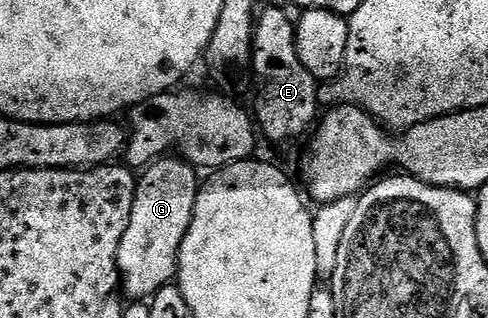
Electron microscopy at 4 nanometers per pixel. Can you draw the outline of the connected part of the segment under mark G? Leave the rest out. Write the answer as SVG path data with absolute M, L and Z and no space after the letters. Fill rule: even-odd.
M166 156L144 167L137 184L135 204L131 208L131 224L127 232L123 232L117 253L121 286L126 299L152 299L176 279L181 245L195 216L199 189L197 177L198 171L180 156Z

